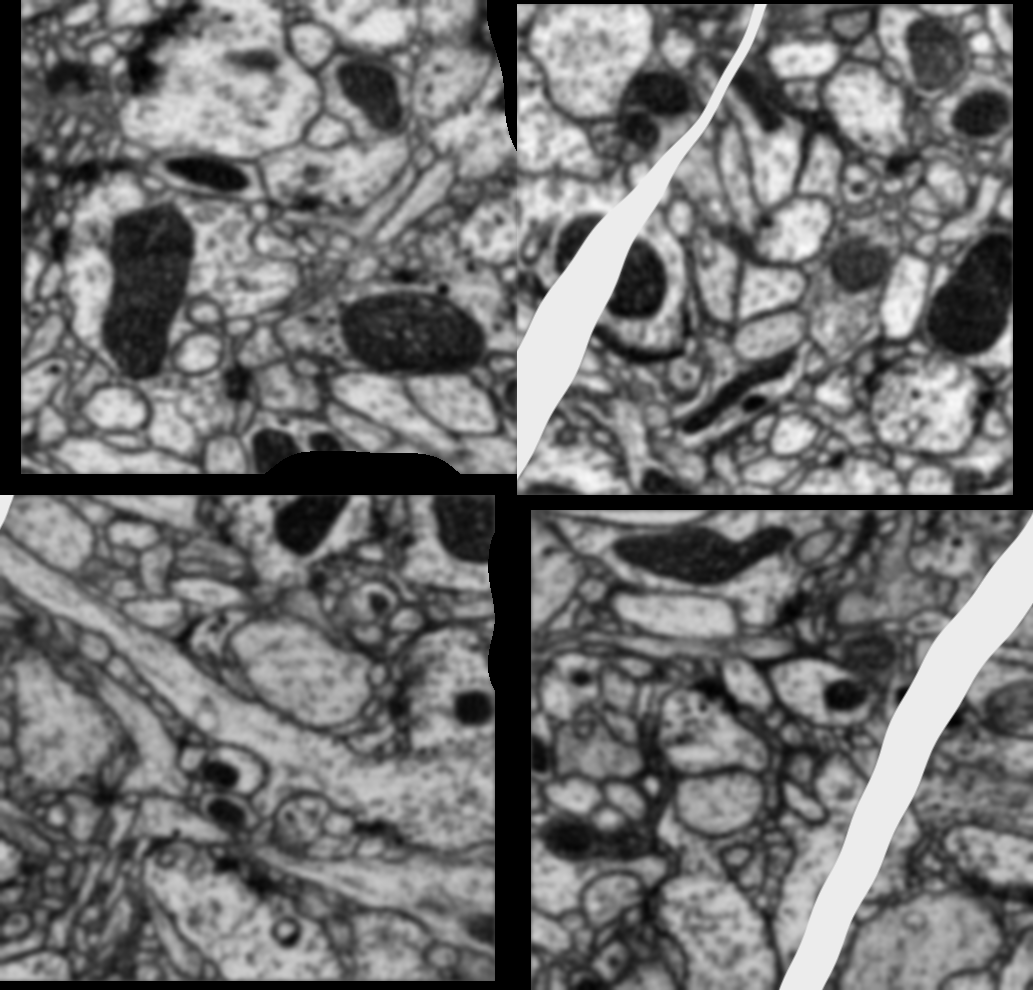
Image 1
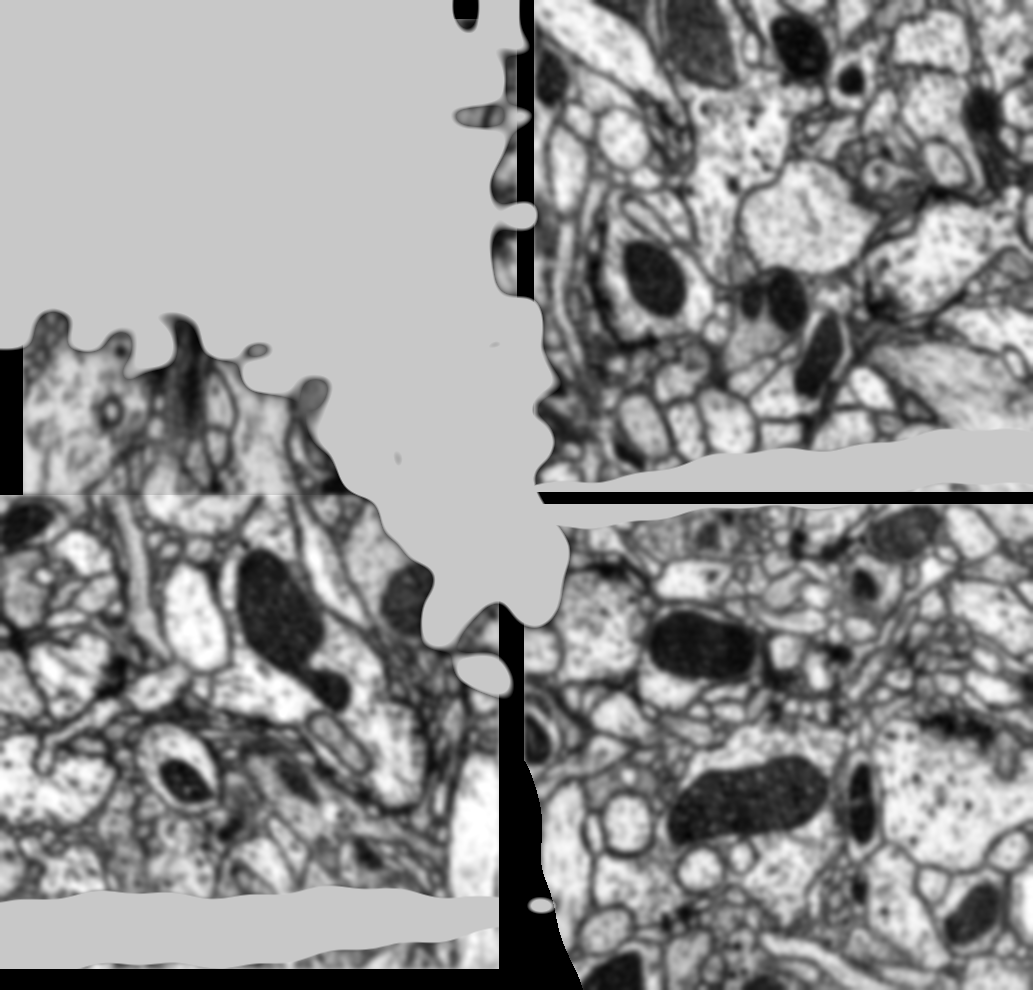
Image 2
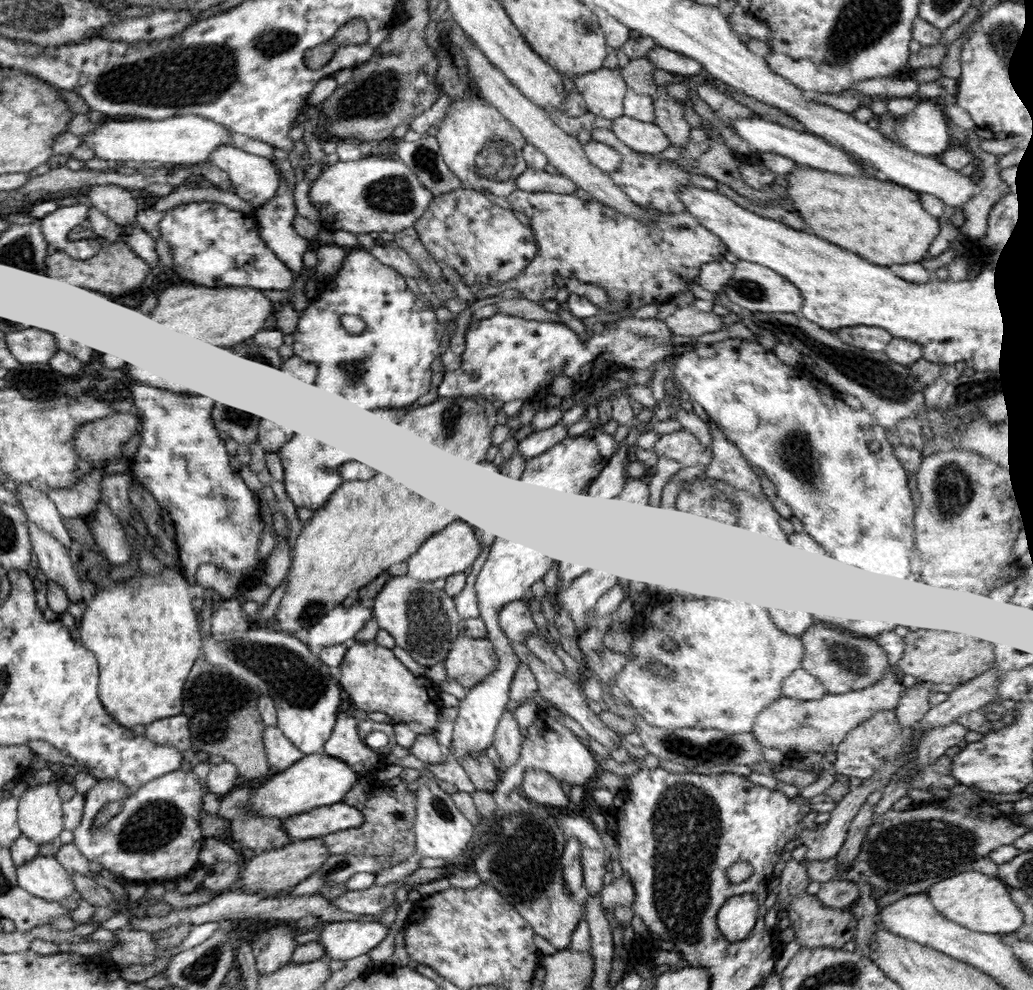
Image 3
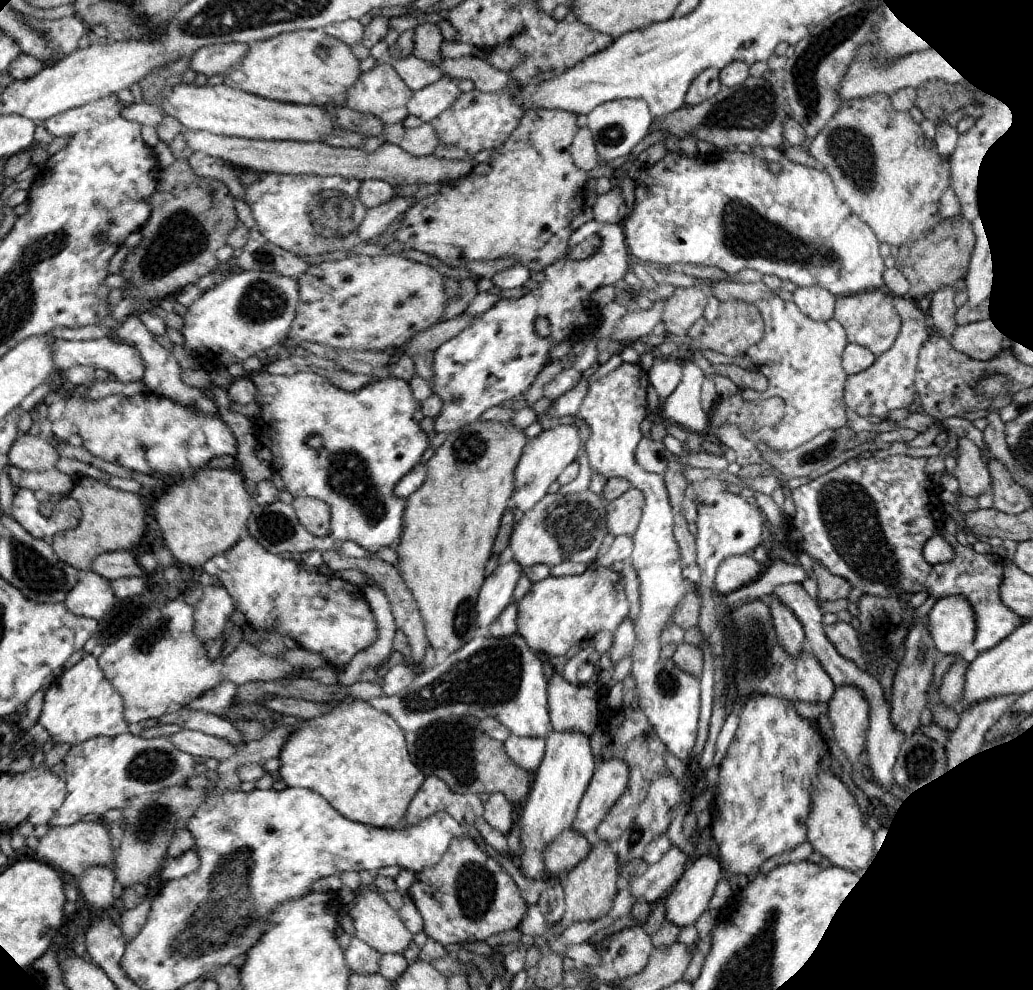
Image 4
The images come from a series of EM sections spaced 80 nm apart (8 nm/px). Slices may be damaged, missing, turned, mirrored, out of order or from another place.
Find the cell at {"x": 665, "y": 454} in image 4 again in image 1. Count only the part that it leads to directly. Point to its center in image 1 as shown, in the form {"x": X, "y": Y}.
{"x": 1014, "y": 978}

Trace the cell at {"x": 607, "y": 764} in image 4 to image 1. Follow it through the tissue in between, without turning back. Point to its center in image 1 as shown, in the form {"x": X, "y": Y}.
{"x": 762, "y": 290}

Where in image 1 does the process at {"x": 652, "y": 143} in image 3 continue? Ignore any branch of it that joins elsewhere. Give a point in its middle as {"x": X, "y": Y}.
{"x": 157, "y": 613}

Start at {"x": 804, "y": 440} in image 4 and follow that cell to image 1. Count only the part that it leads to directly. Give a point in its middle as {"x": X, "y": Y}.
{"x": 217, "y": 84}

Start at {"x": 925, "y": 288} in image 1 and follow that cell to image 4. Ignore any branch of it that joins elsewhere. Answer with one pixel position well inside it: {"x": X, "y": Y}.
{"x": 615, "y": 405}

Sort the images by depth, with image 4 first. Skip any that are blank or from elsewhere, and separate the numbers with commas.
4, 3, 2, 1

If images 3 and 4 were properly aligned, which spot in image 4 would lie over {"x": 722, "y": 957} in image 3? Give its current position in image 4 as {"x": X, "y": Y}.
{"x": 951, "y": 583}

